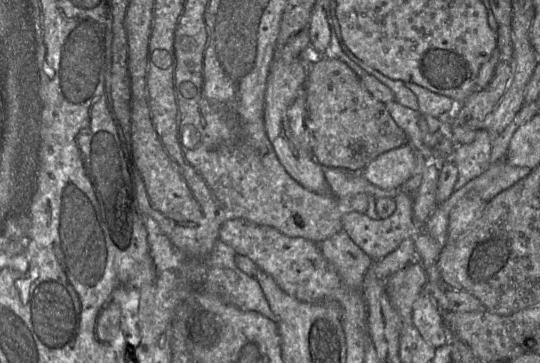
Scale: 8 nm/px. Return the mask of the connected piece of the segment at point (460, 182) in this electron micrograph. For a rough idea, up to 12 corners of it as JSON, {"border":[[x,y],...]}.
{"border":[[481,129],[471,143],[455,146],[454,191],[488,170],[492,137]]}

